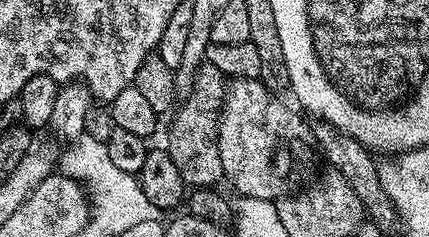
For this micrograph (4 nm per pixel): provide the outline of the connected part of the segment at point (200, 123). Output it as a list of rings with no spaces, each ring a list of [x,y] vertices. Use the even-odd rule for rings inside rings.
[[[207,63],[201,64],[196,78],[192,80],[191,90],[185,96],[189,97],[179,102],[171,118],[172,130],[168,133],[166,148],[170,159],[174,159],[178,171],[182,174],[185,186],[207,189],[219,186],[224,181],[222,159],[218,159],[218,127],[220,111],[224,107],[225,88],[226,78],[222,71]]]

